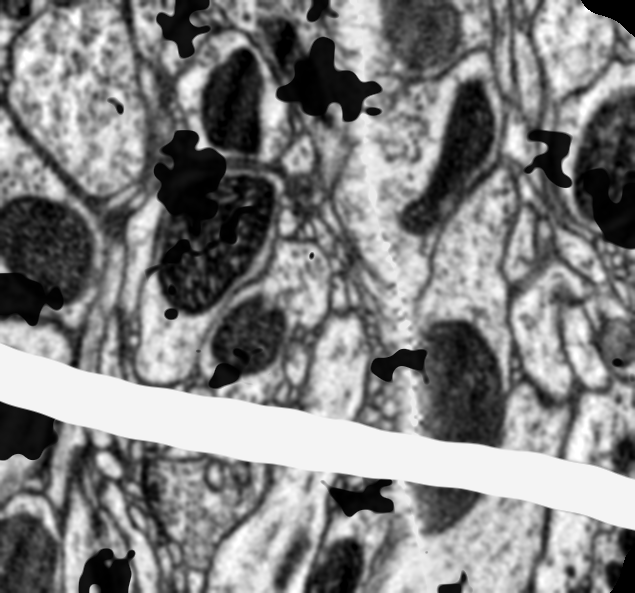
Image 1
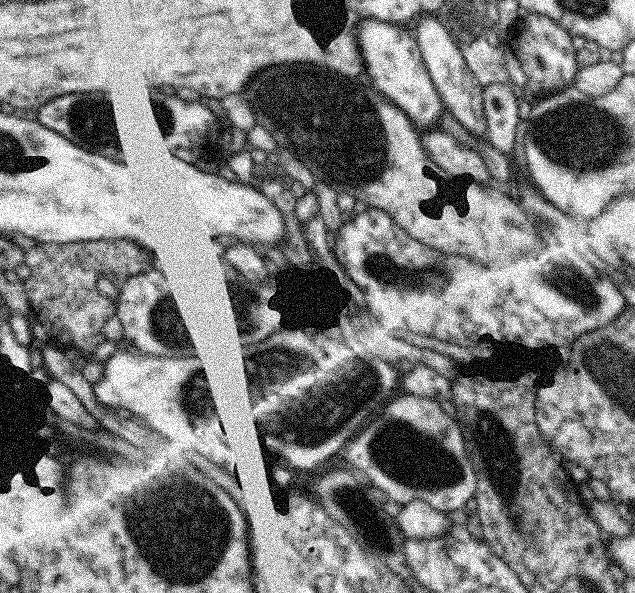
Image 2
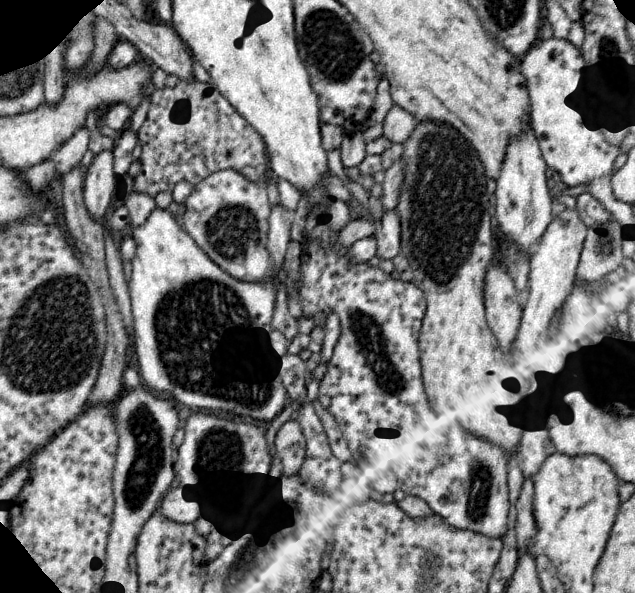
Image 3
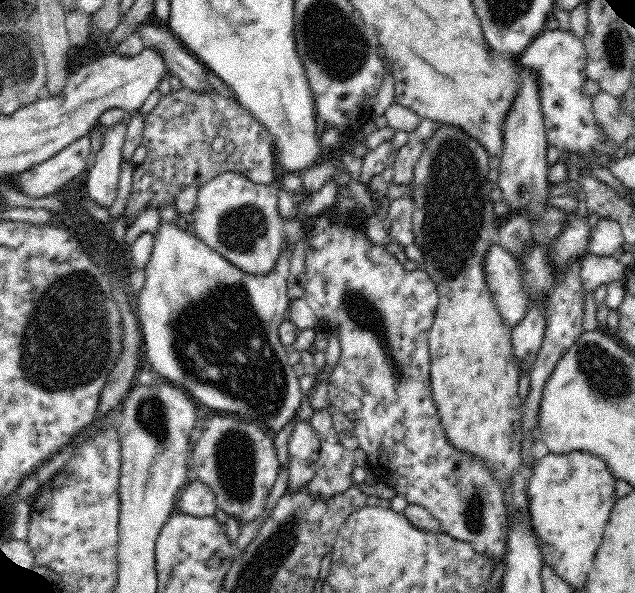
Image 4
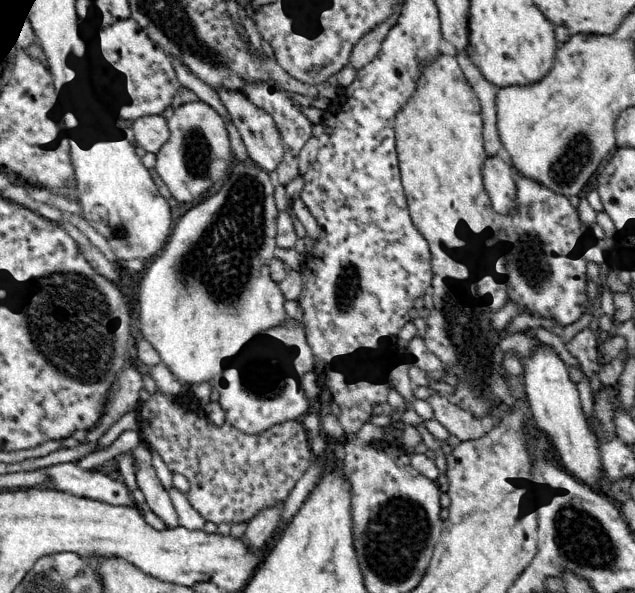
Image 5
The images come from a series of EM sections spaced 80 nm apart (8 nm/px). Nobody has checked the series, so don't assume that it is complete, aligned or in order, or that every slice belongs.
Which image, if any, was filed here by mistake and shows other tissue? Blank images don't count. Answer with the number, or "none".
none

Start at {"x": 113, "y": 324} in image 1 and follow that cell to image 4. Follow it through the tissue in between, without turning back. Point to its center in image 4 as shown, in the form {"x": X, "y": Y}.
{"x": 102, "y": 180}

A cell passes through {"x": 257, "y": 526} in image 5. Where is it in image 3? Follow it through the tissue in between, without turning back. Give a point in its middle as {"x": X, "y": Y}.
{"x": 159, "y": 43}

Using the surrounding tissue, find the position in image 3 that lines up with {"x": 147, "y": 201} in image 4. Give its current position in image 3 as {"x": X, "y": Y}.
{"x": 142, "y": 204}

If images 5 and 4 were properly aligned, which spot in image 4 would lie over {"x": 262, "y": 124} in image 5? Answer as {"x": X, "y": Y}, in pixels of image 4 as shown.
{"x": 309, "y": 477}

